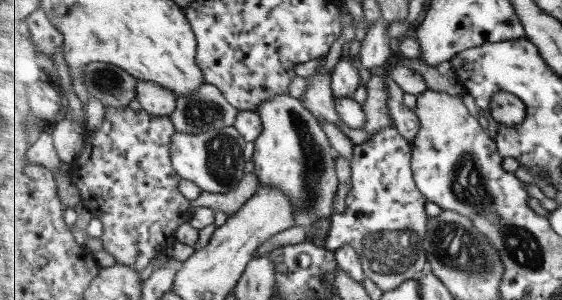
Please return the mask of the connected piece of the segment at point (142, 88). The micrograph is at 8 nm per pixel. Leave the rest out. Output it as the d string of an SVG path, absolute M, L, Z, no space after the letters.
M138 82L137 100L143 110L156 118L170 116L176 111L178 97L172 90L154 82Z

